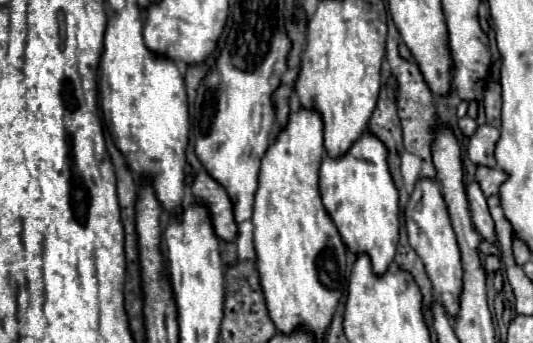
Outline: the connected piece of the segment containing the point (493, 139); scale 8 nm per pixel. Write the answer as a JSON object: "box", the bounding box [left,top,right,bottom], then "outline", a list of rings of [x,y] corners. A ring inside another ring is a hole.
{"box":[467,124,499,168],"outline":[[[483,124],[475,130],[475,134],[469,138],[467,144],[467,154],[471,158],[471,162],[475,162],[477,166],[489,166],[495,168],[497,160],[495,160],[495,144],[499,140],[499,130]]]}

